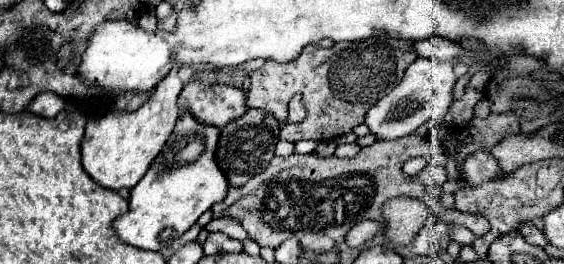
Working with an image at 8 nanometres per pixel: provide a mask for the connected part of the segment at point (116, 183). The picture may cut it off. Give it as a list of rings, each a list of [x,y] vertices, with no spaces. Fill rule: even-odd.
[[[174,64],[172,72],[156,86],[152,98],[146,104],[142,104],[136,112],[110,112],[108,116],[90,120],[86,124],[84,170],[100,186],[110,190],[134,188],[138,180],[146,174],[150,162],[160,154],[180,118],[176,98],[182,90],[182,82],[178,78],[178,70],[180,66]]]

